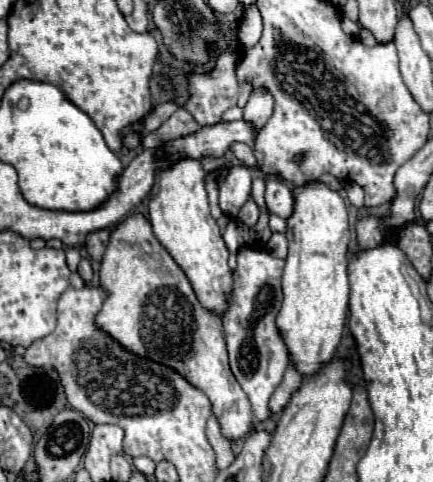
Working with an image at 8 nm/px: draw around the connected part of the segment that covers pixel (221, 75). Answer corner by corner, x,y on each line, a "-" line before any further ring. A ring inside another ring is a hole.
224,52
216,58
216,68
206,76
190,76
190,98
184,108
200,126
218,124
224,110
236,106
238,80
234,74
238,52

